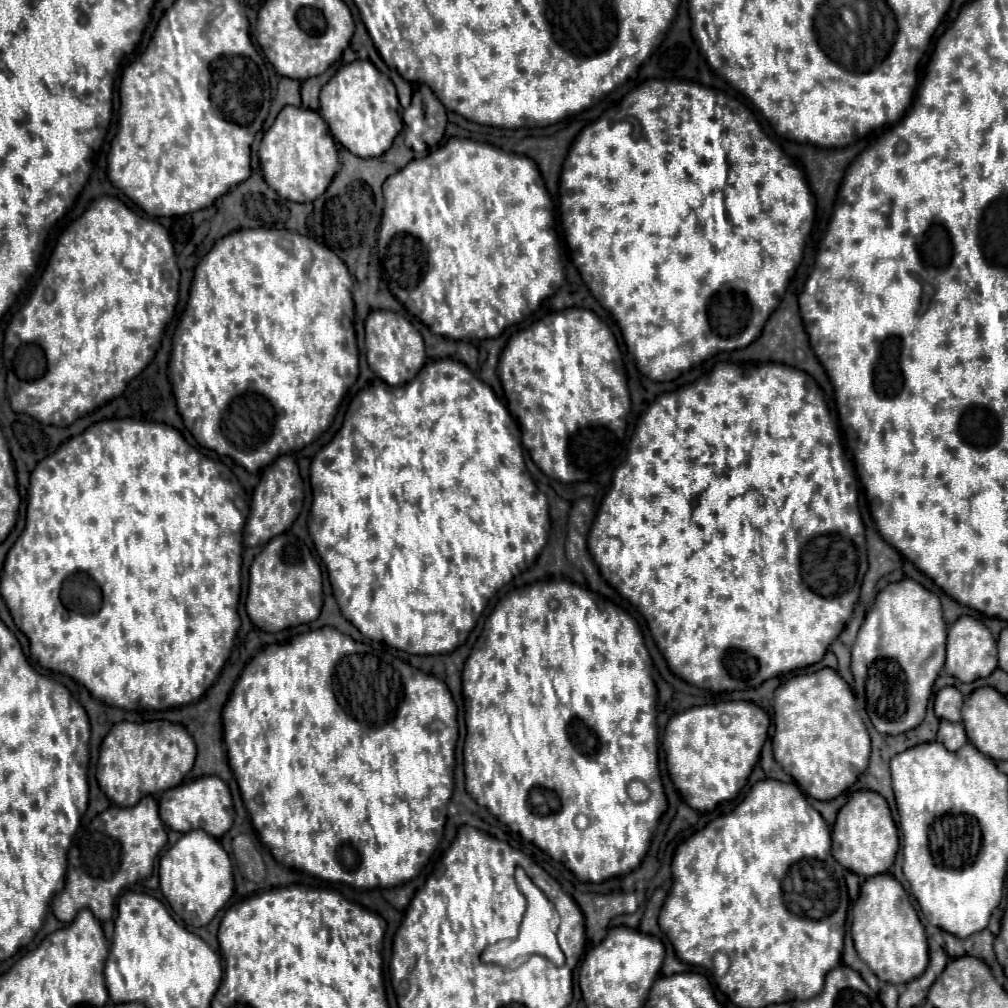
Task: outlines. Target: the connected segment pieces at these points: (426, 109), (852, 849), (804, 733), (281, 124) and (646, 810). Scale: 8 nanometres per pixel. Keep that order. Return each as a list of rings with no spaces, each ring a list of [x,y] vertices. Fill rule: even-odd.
[[[420,86],[412,96],[410,106],[402,112],[402,122],[404,122],[406,146],[418,154],[428,154],[444,137],[446,110],[438,102],[438,98],[434,98],[430,88]]]
[[[872,790],[854,792],[848,798],[848,802],[840,808],[836,824],[832,828],[834,858],[844,868],[868,878],[874,874],[884,874],[892,866],[896,850],[898,850],[898,830],[884,796]]]
[[[822,668],[812,674],[798,674],[776,688],[772,752],[800,790],[818,800],[842,794],[866,770],[870,736],[856,712],[850,686],[836,670]]]
[[[284,106],[260,142],[260,166],[268,186],[282,198],[292,202],[314,202],[326,192],[326,186],[330,186],[338,170],[336,142],[318,112]]]
[[[538,580],[538,582],[534,582],[534,584],[528,584],[528,586],[524,586],[523,588],[515,589],[506,595],[499,601],[492,612],[492,616],[486,620],[484,632],[480,634],[480,638],[476,640],[476,644],[474,644],[474,648],[472,648],[470,656],[468,656],[468,660],[464,662],[464,670],[462,670],[462,694],[464,694],[464,704],[466,704],[466,708],[468,708],[468,712],[466,712],[466,716],[468,716],[468,718],[466,718],[466,742],[464,742],[466,790],[470,792],[470,796],[472,796],[478,804],[486,806],[486,808],[488,808],[500,822],[504,822],[510,830],[522,834],[526,840],[538,846],[540,850],[544,850],[546,854],[550,854],[554,860],[562,862],[568,870],[572,870],[574,874],[578,874],[578,878],[584,880],[584,882],[602,882],[602,880],[608,880],[608,878],[614,878],[614,876],[624,876],[624,874],[628,874],[630,870],[634,870],[634,868],[642,862],[642,858],[644,858],[644,854],[646,854],[646,850],[648,850],[648,844],[650,844],[652,832],[654,832],[656,826],[658,826],[660,814],[666,810],[666,796],[664,796],[664,788],[662,788],[662,780],[660,780],[660,770],[658,770],[658,732],[656,732],[657,688],[652,678],[653,667],[651,656],[645,646],[636,620],[634,620],[624,608],[616,606],[616,604],[610,602],[608,598],[604,598],[604,596],[600,596],[600,594],[596,596],[596,592],[586,590],[584,586],[578,586],[576,582],[570,582],[570,580]],[[632,780],[640,780],[640,782],[644,782],[644,784],[650,788],[652,794],[650,794],[650,798],[648,798],[646,802],[632,802],[632,800],[630,800],[626,788],[628,788],[628,784],[630,784]]]

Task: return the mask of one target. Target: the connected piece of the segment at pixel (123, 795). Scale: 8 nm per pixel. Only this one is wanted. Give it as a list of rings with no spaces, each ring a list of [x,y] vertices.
[[[168,720],[118,722],[102,740],[96,778],[104,794],[116,806],[134,806],[142,794],[164,792],[178,786],[190,772],[196,758],[196,744],[188,730]]]

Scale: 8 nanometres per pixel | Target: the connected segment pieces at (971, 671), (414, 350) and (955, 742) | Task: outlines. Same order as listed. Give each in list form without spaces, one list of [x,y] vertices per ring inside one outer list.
[[[960,616],[950,628],[948,628],[948,640],[946,640],[946,664],[944,670],[962,680],[962,682],[974,682],[976,678],[988,676],[994,668],[998,666],[998,656],[996,656],[996,640],[992,638],[990,630],[970,618],[970,616]]]
[[[372,310],[364,322],[366,332],[366,360],[370,370],[390,386],[410,382],[426,362],[424,340],[420,332],[398,312],[392,310]]]
[[[948,720],[940,722],[940,730],[938,730],[936,740],[942,742],[948,750],[958,750],[968,742],[964,726],[960,722],[948,722]]]

